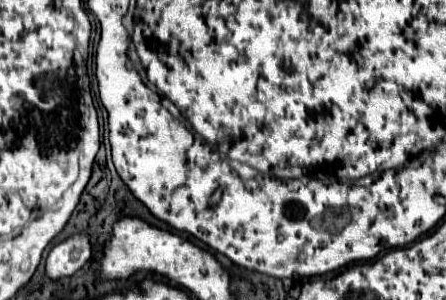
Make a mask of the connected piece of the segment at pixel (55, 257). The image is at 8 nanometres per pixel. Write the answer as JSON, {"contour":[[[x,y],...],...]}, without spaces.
{"contour":[[[75,235],[55,245],[45,261],[45,277],[59,281],[79,271],[91,257],[91,245],[87,235]]]}

